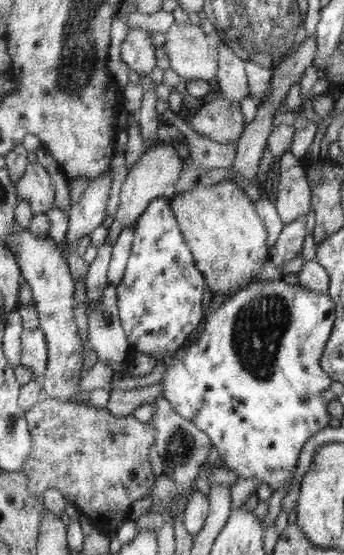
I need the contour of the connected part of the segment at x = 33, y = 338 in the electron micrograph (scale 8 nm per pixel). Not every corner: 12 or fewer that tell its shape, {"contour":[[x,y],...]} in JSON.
{"contour":[[23,330],[20,365],[41,380],[47,367],[45,334]]}

